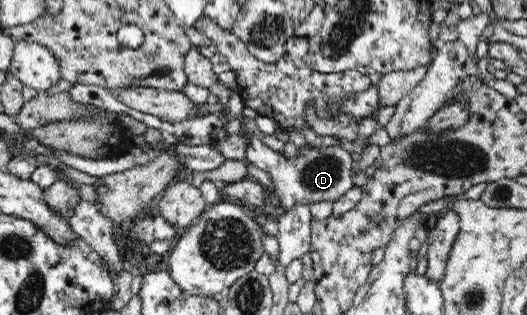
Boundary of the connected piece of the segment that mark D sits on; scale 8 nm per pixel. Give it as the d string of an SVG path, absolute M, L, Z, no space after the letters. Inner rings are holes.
M240 121L240 123L241 130L238 135L246 138L245 157L247 161L269 173L276 189L276 195L283 203L282 211L290 210L293 207L293 203L302 202L303 200L306 200L308 203L320 201L334 202L346 193L346 189L350 189L354 185L352 173L350 172L354 162L350 153L342 149L341 146L318 150L308 148L305 150L305 154L287 159L284 154L281 155L273 151L260 138L249 132L246 122Z

